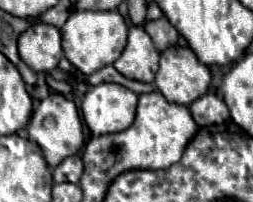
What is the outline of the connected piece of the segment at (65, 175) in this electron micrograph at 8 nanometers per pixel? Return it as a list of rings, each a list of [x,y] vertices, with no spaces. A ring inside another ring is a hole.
[[[79,156],[65,158],[57,168],[53,168],[55,182],[73,182],[73,184],[79,184],[81,174],[83,174],[83,160]]]

